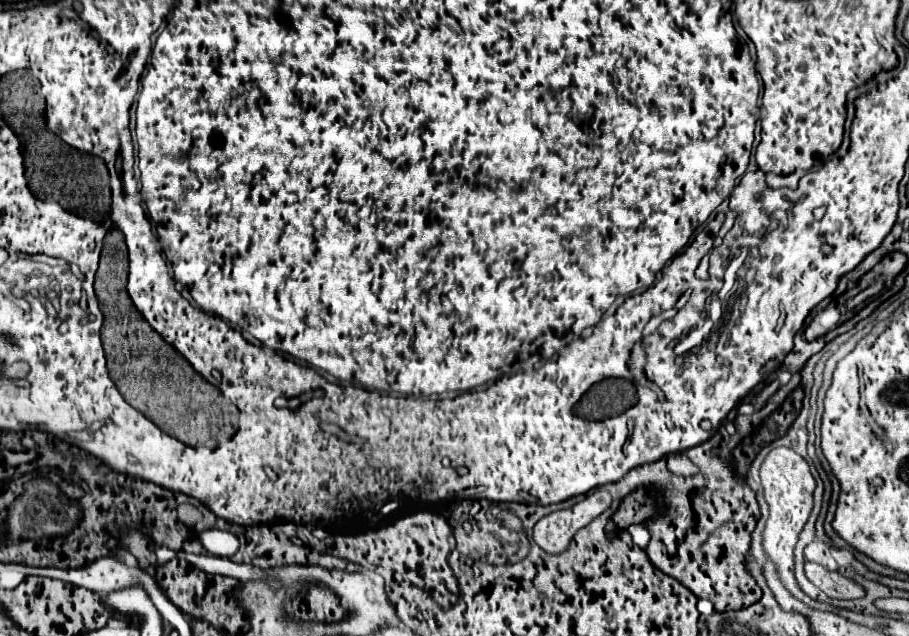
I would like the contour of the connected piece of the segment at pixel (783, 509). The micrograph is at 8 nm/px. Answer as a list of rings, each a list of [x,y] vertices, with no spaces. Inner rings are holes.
[[[774,448],[774,450],[770,450],[770,454],[766,456],[766,460],[760,466],[760,480],[762,480],[764,498],[766,498],[768,506],[770,506],[770,516],[768,516],[764,532],[762,532],[762,546],[764,546],[764,552],[766,552],[768,560],[774,562],[782,586],[790,594],[794,594],[794,598],[805,602],[813,609],[834,611],[833,606],[830,604],[818,602],[806,596],[796,586],[794,572],[792,572],[794,570],[794,560],[792,560],[794,556],[792,556],[792,552],[794,552],[798,534],[800,534],[800,530],[802,530],[802,526],[808,520],[808,514],[812,510],[812,492],[814,492],[814,486],[816,486],[816,480],[810,474],[808,462],[800,454],[790,450],[790,448]]]

